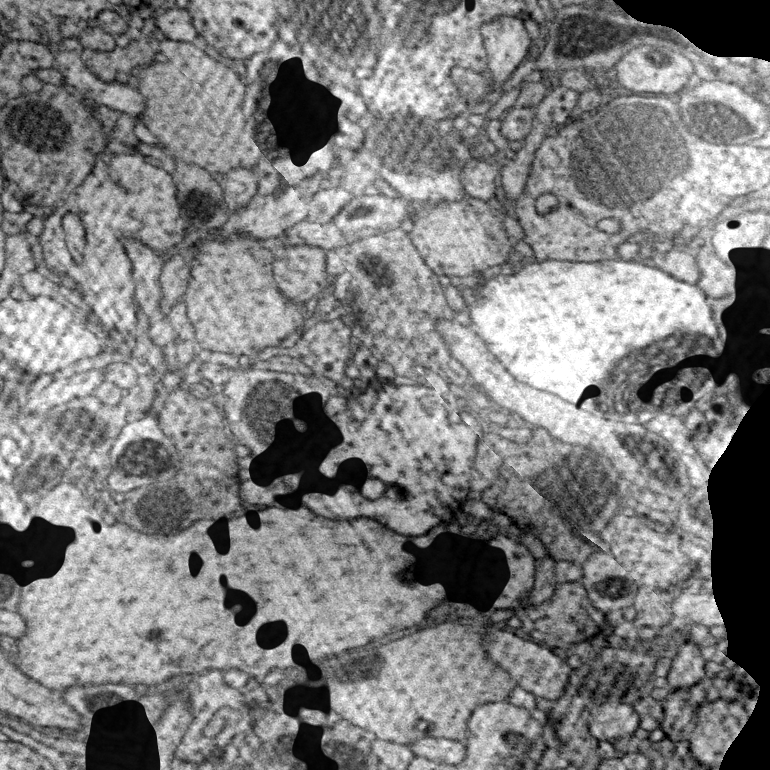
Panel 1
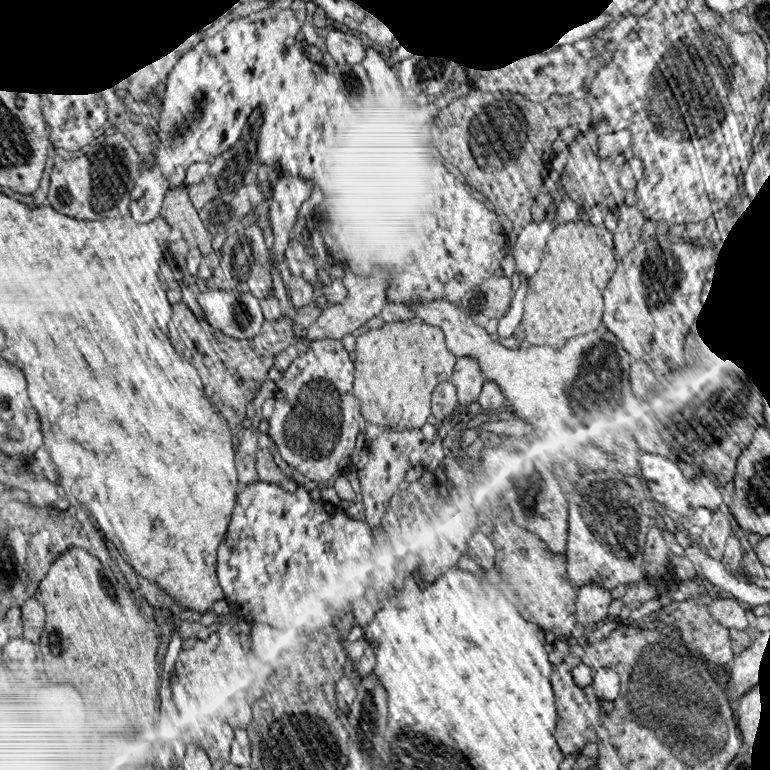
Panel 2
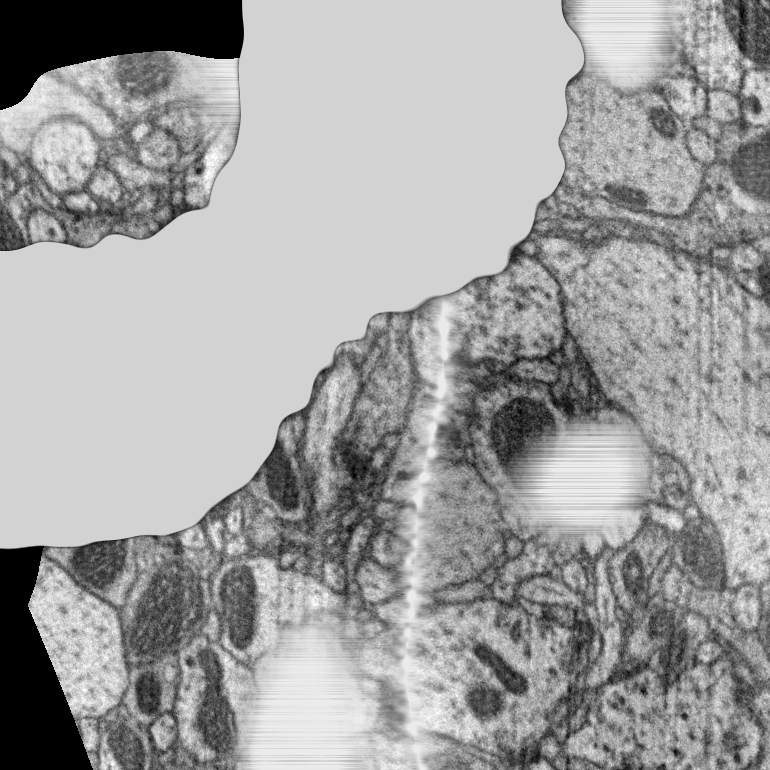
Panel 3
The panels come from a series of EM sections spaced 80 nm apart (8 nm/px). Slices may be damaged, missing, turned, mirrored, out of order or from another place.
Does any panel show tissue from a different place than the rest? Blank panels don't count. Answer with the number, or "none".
none

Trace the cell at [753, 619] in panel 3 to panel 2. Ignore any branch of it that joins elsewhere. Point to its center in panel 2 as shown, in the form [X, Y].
[211, 89]

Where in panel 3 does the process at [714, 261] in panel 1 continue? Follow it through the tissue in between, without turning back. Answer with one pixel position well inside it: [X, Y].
[158, 153]

